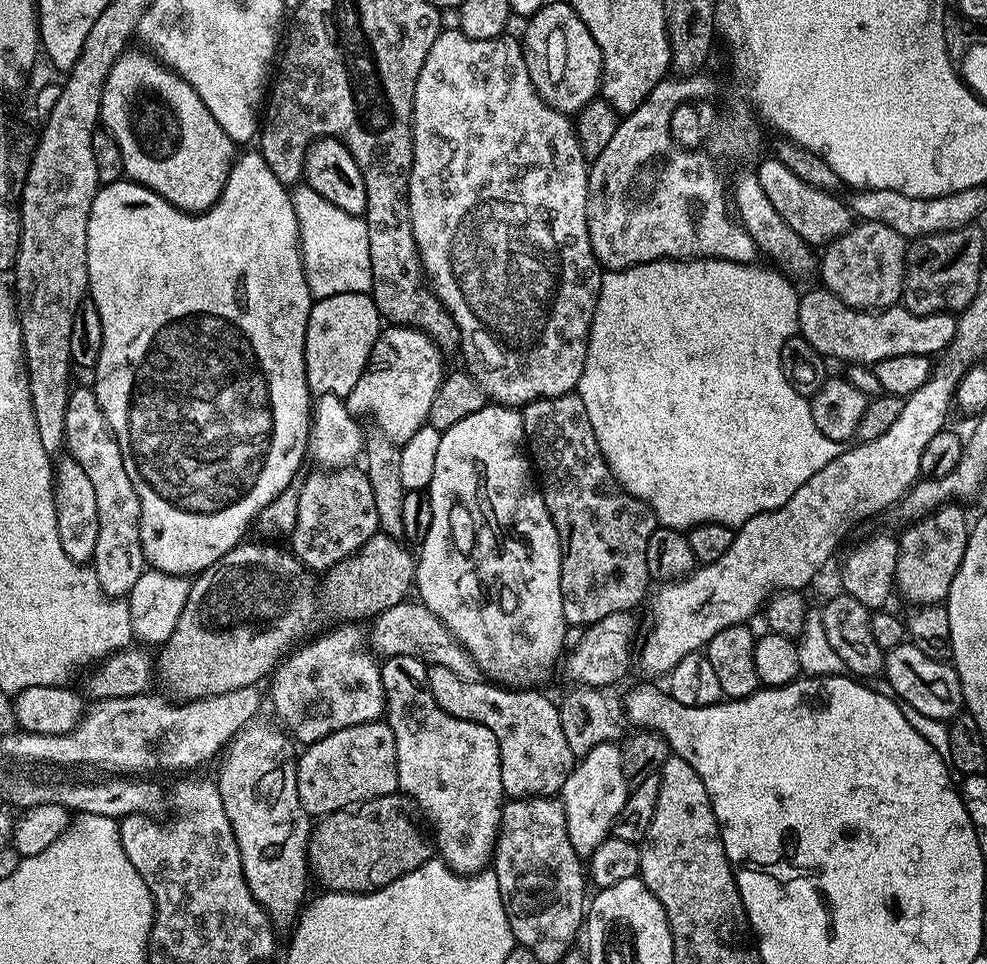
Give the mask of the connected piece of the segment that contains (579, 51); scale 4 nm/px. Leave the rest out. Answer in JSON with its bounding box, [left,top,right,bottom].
[522,2,604,114]

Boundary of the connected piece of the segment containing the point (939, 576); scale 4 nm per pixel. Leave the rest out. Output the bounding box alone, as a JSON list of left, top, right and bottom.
[895,502,970,605]

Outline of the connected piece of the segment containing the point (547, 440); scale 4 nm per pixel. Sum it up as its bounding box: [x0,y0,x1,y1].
[523,392,658,626]

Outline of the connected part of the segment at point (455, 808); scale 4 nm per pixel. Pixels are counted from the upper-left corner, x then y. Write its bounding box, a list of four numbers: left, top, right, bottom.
[380,656,506,874]

